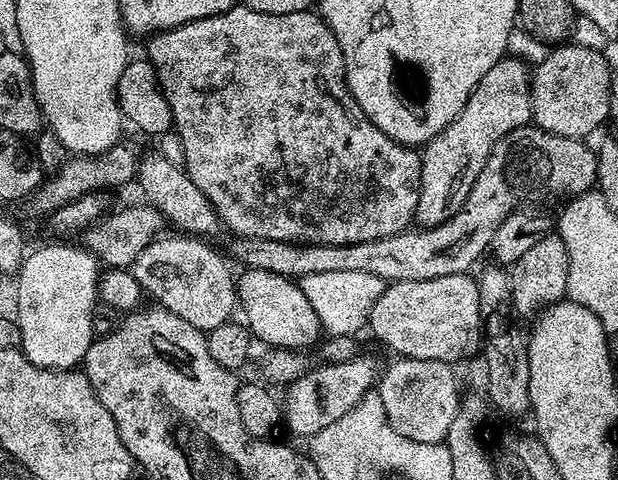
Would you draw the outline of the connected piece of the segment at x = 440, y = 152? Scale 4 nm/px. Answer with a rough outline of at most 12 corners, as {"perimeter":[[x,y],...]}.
{"perimeter":[[505,55],[423,145],[415,223],[458,214],[498,138],[531,120]]}

